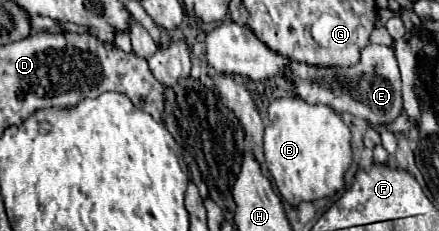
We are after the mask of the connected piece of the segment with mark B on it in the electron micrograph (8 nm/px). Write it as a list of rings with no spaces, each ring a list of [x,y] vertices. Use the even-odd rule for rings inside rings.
[[[300,97],[276,99],[274,103],[270,103],[268,115],[270,125],[266,127],[264,135],[264,153],[268,169],[276,179],[282,197],[296,207],[300,201],[314,201],[340,191],[344,187],[344,173],[352,163],[352,135],[348,125],[340,119],[340,115],[334,113],[328,105],[310,105]]]

